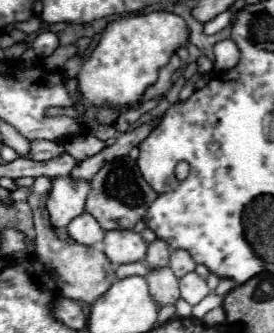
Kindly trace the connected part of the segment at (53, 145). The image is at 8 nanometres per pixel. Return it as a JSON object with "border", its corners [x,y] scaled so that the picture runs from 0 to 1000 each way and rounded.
{"border":[[[131,417],[131,423],[109,423],[109,453],[95,459],[95,468],[66,465],[66,471],[102,474],[128,483],[172,483],[197,471],[208,471],[234,453],[226,429],[212,423],[168,423],[168,417]]]}

